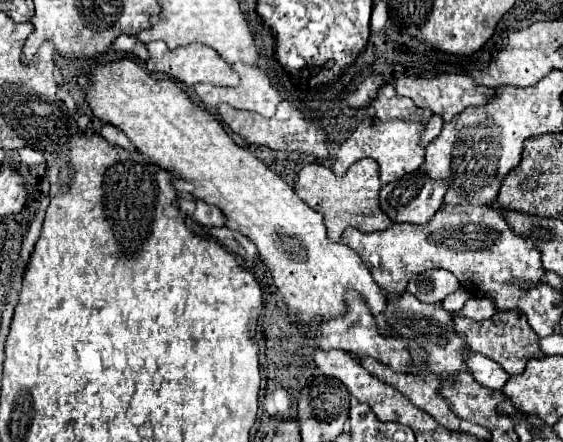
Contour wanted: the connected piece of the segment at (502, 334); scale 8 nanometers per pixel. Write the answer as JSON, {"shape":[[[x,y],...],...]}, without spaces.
{"shape":[[[497,312],[495,316],[491,316],[485,322],[457,318],[453,324],[455,324],[455,332],[465,340],[465,344],[473,352],[481,352],[481,354],[489,356],[491,360],[501,364],[501,368],[511,376],[521,374],[525,370],[525,364],[529,362],[529,358],[543,358],[545,356],[537,346],[537,334],[529,328],[525,316],[521,316],[519,312],[507,312],[507,314]]]}

